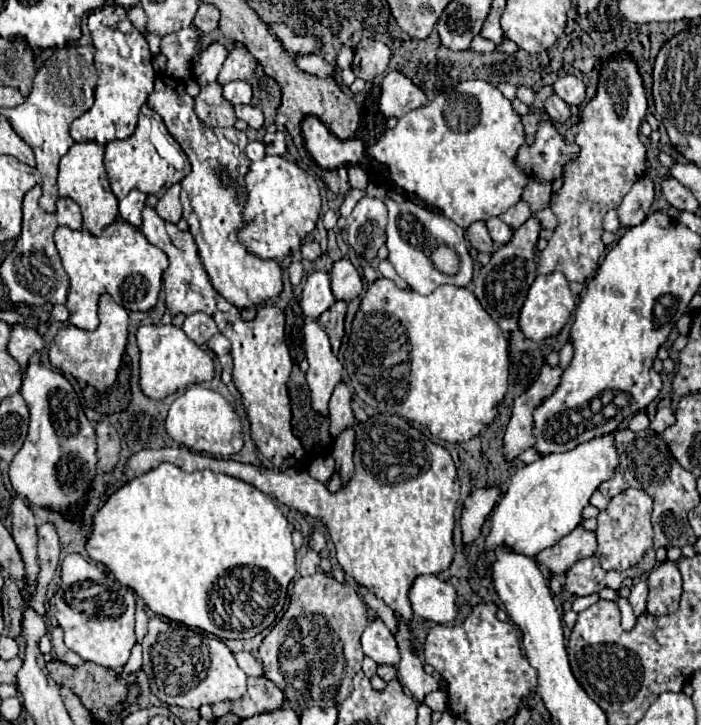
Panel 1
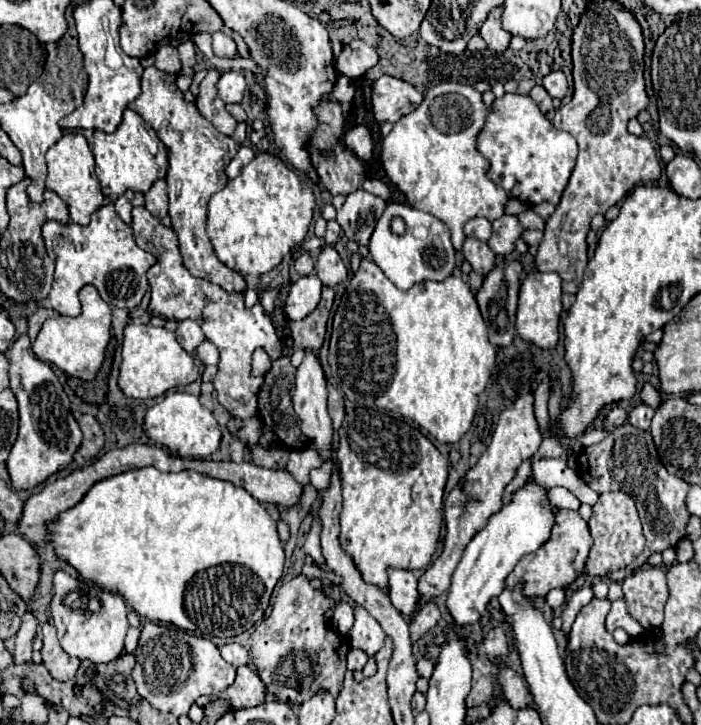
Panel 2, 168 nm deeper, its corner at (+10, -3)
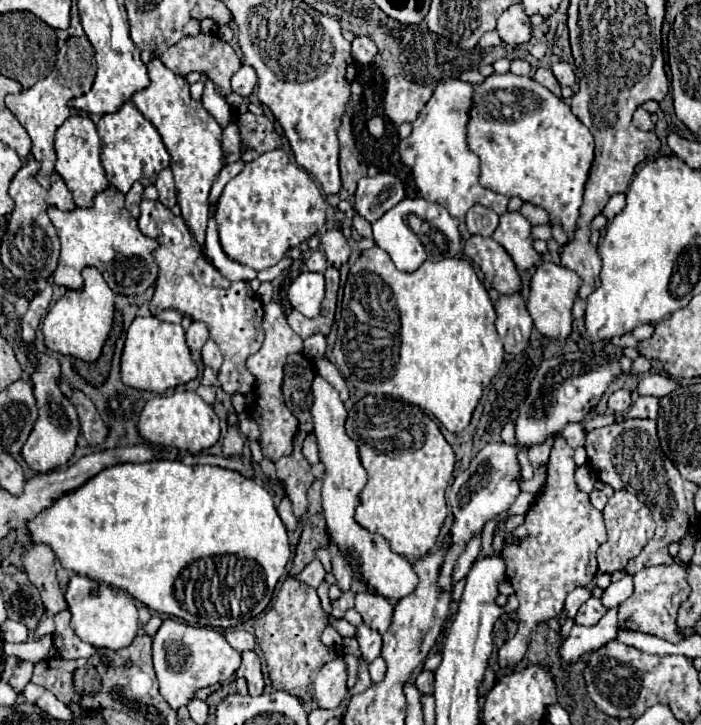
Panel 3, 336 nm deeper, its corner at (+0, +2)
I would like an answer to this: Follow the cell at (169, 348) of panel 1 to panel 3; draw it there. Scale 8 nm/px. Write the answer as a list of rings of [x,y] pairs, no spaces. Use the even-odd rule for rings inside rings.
[[[156,316],[134,318],[126,334],[120,368],[124,384],[156,394],[164,394],[166,390],[186,384],[198,376],[198,368],[190,356],[190,348],[186,346],[182,326],[160,322]]]

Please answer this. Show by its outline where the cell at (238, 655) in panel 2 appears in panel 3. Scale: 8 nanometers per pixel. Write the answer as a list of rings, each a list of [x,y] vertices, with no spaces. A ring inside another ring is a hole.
[[[230,630],[224,634],[224,638],[228,640],[228,644],[238,650],[238,652],[244,652],[244,650],[254,650],[256,648],[256,642],[254,642],[254,636],[246,630]]]

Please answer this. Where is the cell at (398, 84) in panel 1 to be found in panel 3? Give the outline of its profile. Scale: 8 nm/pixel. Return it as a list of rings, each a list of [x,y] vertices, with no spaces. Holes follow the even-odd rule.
[[[394,76],[388,80],[388,86],[386,86],[384,108],[388,118],[396,126],[400,126],[404,122],[414,122],[418,112],[430,100],[430,96],[432,96],[432,90],[428,86],[408,82],[404,76]]]

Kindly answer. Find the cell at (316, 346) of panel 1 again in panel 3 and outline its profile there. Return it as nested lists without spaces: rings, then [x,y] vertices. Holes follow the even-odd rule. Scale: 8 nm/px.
[[[316,376],[312,384],[314,392],[314,404],[312,404],[312,418],[314,418],[314,434],[318,438],[318,448],[320,448],[320,460],[326,466],[326,478],[322,486],[322,508],[324,508],[324,518],[326,518],[326,532],[330,540],[338,546],[342,556],[352,556],[354,564],[358,566],[358,572],[362,578],[368,582],[368,586],[376,592],[382,594],[390,600],[400,600],[408,596],[416,584],[416,572],[412,570],[412,564],[400,556],[394,554],[384,538],[380,534],[372,534],[370,530],[364,530],[356,520],[354,512],[356,506],[360,504],[360,492],[366,486],[366,470],[358,458],[358,446],[352,442],[352,438],[344,430],[344,420],[346,420],[346,408],[338,396],[338,392],[322,378]]]

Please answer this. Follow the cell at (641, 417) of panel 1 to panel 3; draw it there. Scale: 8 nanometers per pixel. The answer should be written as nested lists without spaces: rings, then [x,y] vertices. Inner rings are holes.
[[[616,390],[614,394],[610,394],[608,398],[608,410],[622,414],[630,408],[630,390]]]

